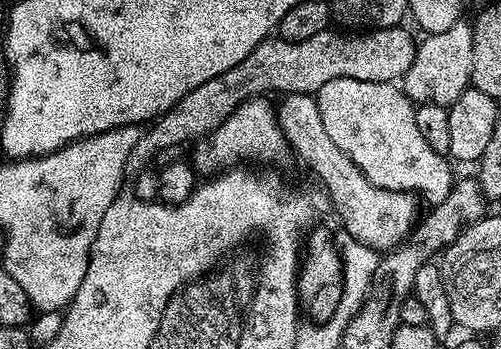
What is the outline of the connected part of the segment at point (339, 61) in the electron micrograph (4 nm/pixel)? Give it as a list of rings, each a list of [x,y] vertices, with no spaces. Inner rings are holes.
[[[406,26],[372,28],[370,31],[359,31],[355,34],[335,32],[328,29],[317,33],[316,36],[307,37],[304,41],[289,41],[278,35],[267,36],[260,45],[257,45],[241,64],[235,65],[226,73],[199,85],[191,90],[174,106],[173,109],[152,122],[138,137],[136,145],[133,145],[125,161],[125,173],[123,180],[127,183],[134,181],[141,173],[152,168],[153,159],[165,149],[181,145],[197,137],[210,136],[212,131],[220,127],[231,115],[233,109],[244,102],[247,98],[271,93],[267,91],[279,91],[278,94],[316,94],[321,85],[331,80],[339,80],[341,77],[349,77],[357,81],[373,81],[374,83],[389,83],[400,80],[413,63],[418,47],[416,39],[405,29]]]

